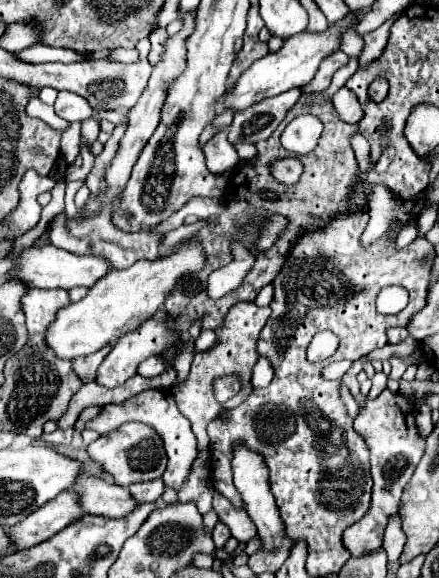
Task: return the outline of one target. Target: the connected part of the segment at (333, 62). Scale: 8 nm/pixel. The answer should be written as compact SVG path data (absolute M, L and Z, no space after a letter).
M336 51L336 53L332 53L330 57L326 57L324 63L320 63L320 69L318 69L316 77L312 79L312 83L303 87L302 91L310 93L310 91L322 91L322 89L326 89L326 87L330 85L334 73L336 73L344 63L348 63L348 59L350 59L350 57L348 57L346 53L342 53L342 51Z

